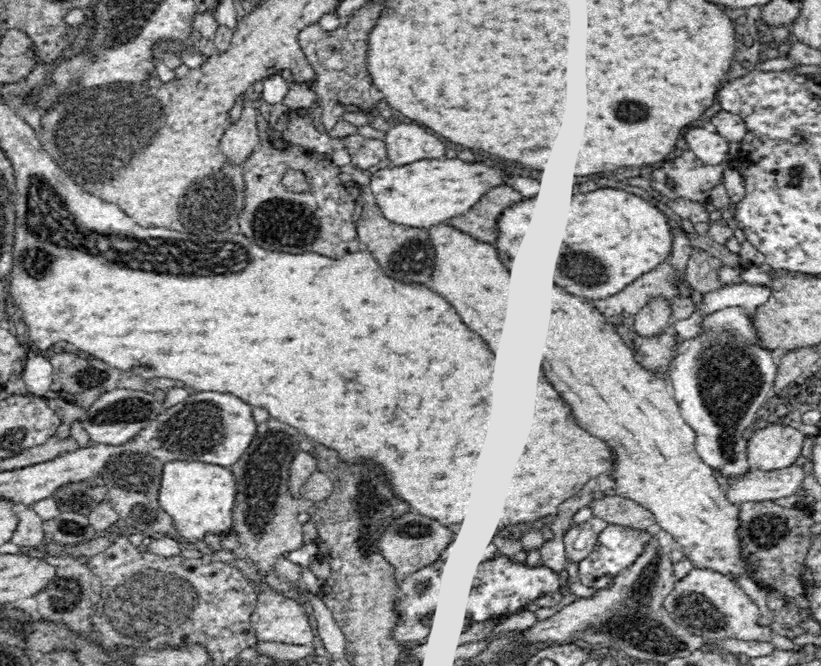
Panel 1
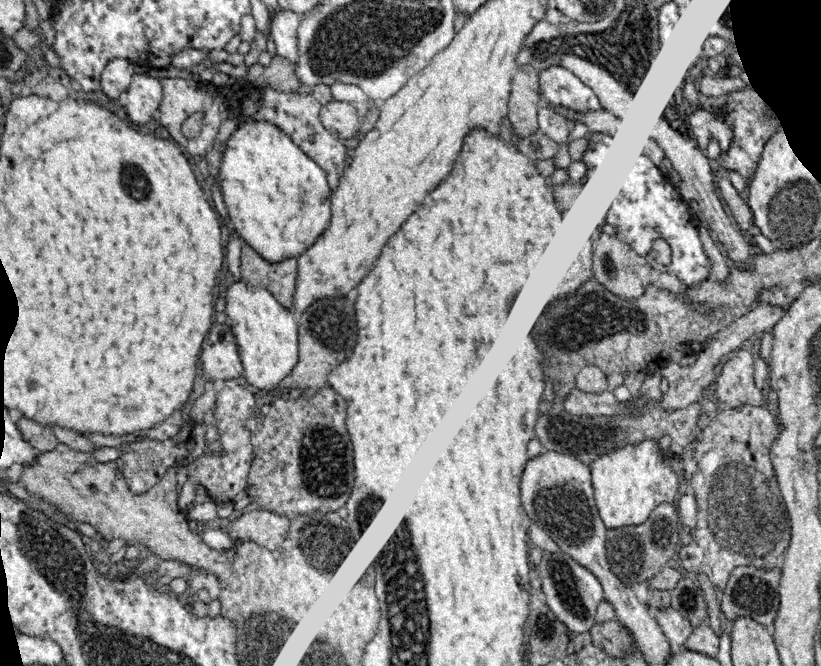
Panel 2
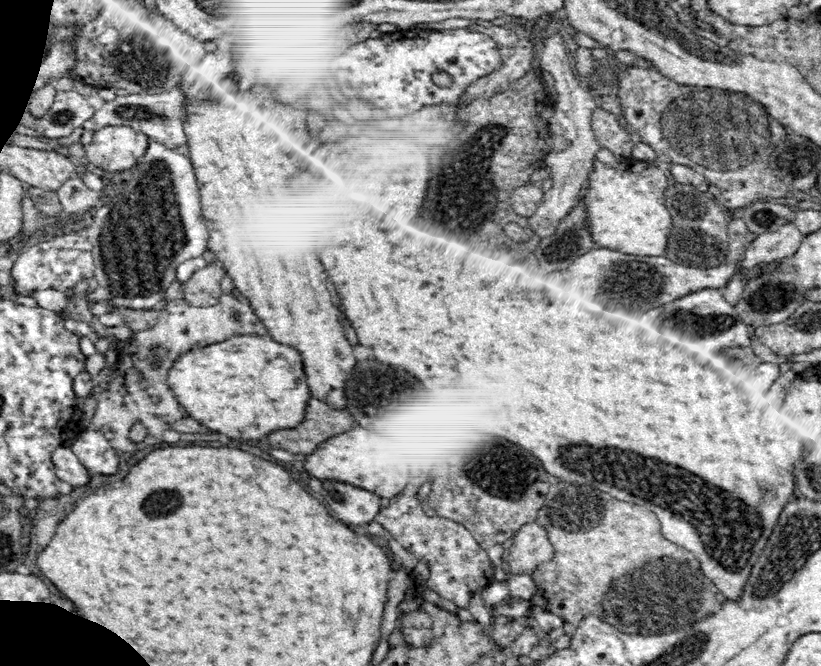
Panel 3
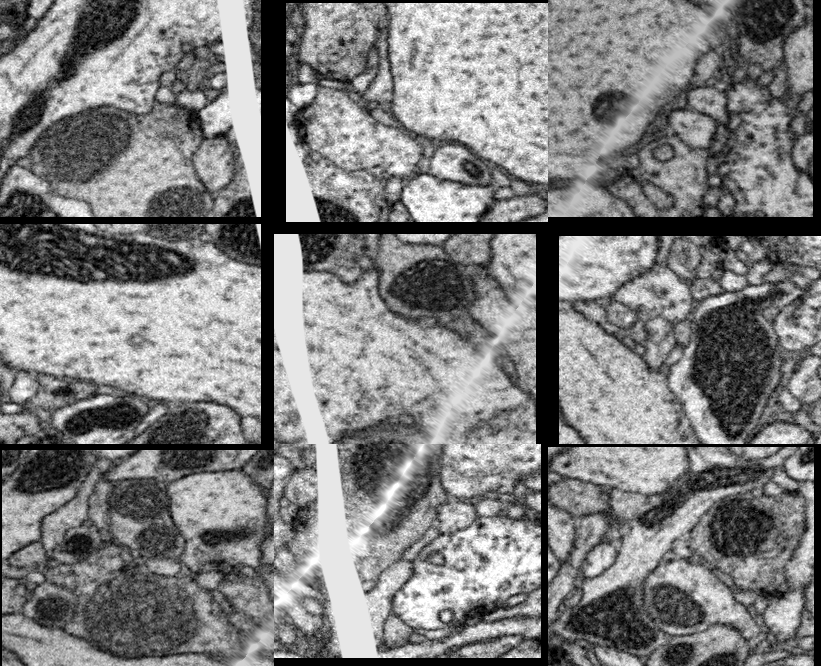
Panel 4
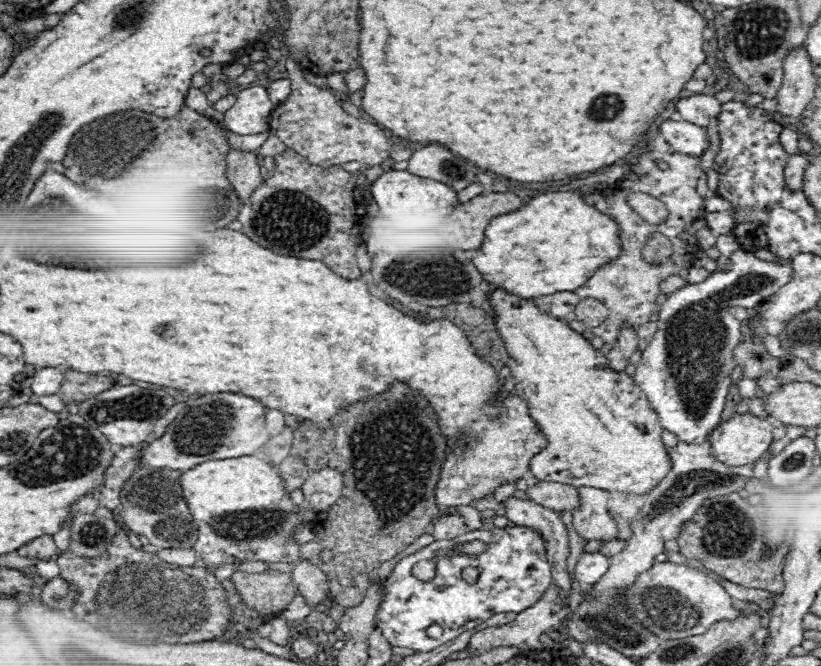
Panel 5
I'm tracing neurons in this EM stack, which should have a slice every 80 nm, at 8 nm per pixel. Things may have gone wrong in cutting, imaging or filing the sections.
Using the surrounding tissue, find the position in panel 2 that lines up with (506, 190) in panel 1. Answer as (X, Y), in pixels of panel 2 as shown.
(241, 257)

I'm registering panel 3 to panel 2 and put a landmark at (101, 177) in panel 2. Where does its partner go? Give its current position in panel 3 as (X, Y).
(138, 529)

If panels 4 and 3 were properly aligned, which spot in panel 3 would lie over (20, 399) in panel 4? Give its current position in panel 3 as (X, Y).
(773, 364)

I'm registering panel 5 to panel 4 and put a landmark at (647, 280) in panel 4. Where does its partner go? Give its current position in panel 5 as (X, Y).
(619, 274)

